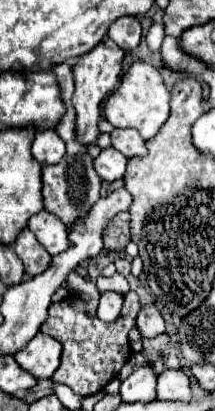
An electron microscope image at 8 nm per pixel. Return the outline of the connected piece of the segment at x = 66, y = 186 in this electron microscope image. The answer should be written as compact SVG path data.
M55 65L53 73L57 75L59 81L59 89L63 91L63 103L67 105L67 115L63 115L63 121L59 121L59 125L55 127L57 135L65 141L67 145L67 153L65 157L57 163L57 165L47 165L43 167L43 207L45 211L57 215L67 229L71 229L77 221L85 219L89 209L95 205L95 201L99 199L99 189L101 189L101 177L95 173L93 169L93 159L87 155L87 145L79 145L79 141L75 141L75 111L71 109L71 95L73 95L73 73L71 73L71 65Z

